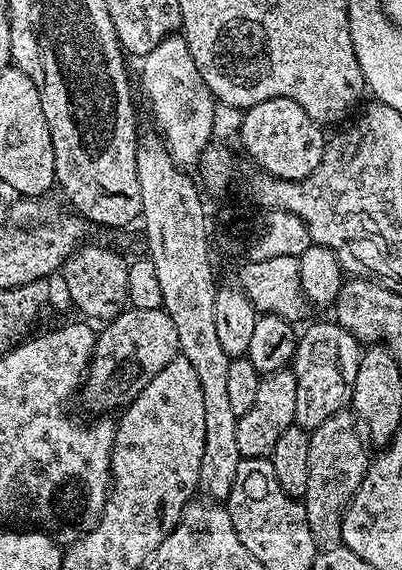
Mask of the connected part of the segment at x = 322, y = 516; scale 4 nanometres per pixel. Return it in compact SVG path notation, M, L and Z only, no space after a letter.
M349 408L335 412L335 416L327 416L327 420L319 424L319 428L311 431L309 442L307 490L303 497L307 524L318 547L328 548L341 542L343 516L355 492L359 492L359 484L363 484L371 454L365 451L366 439Z

